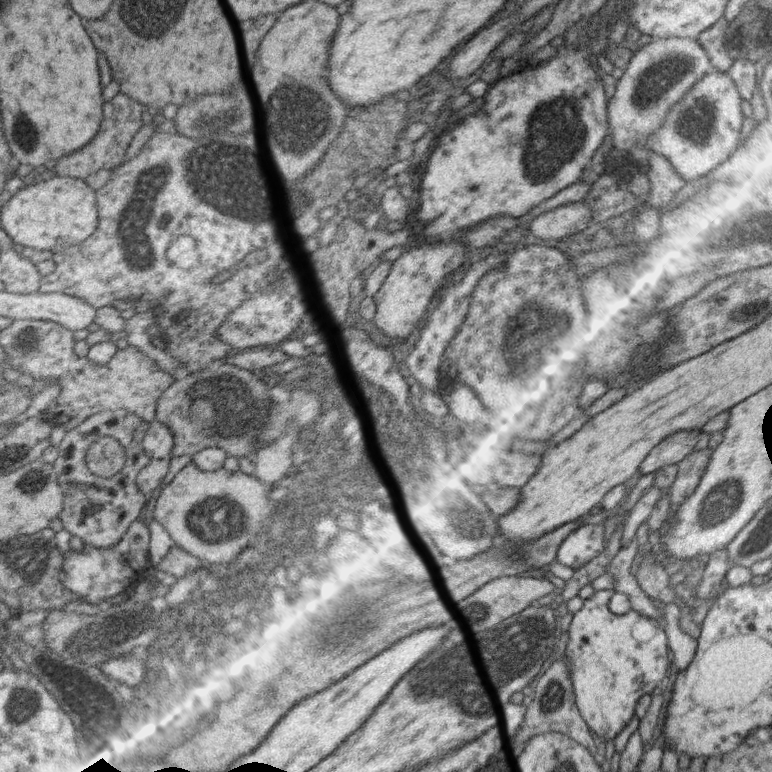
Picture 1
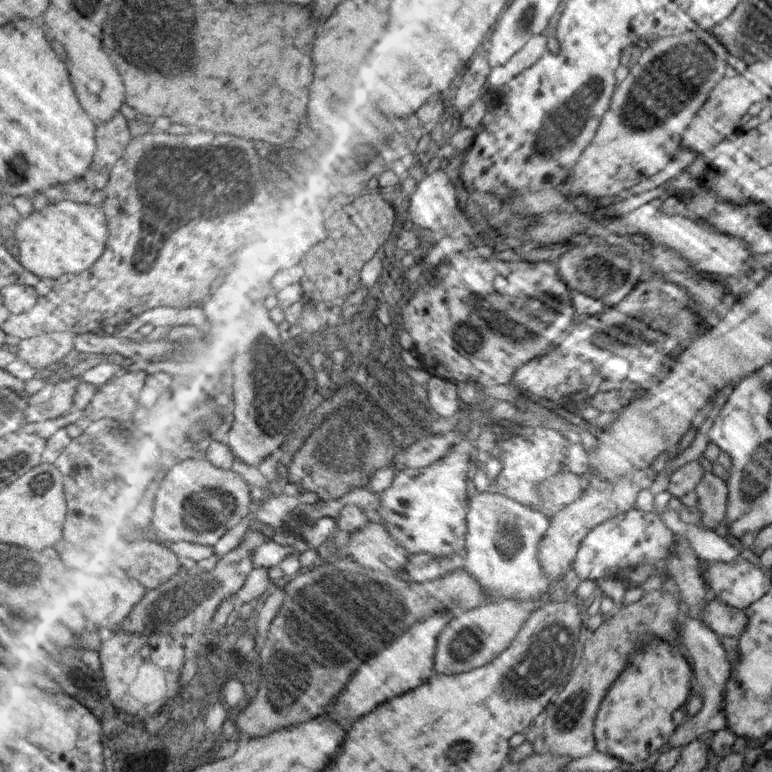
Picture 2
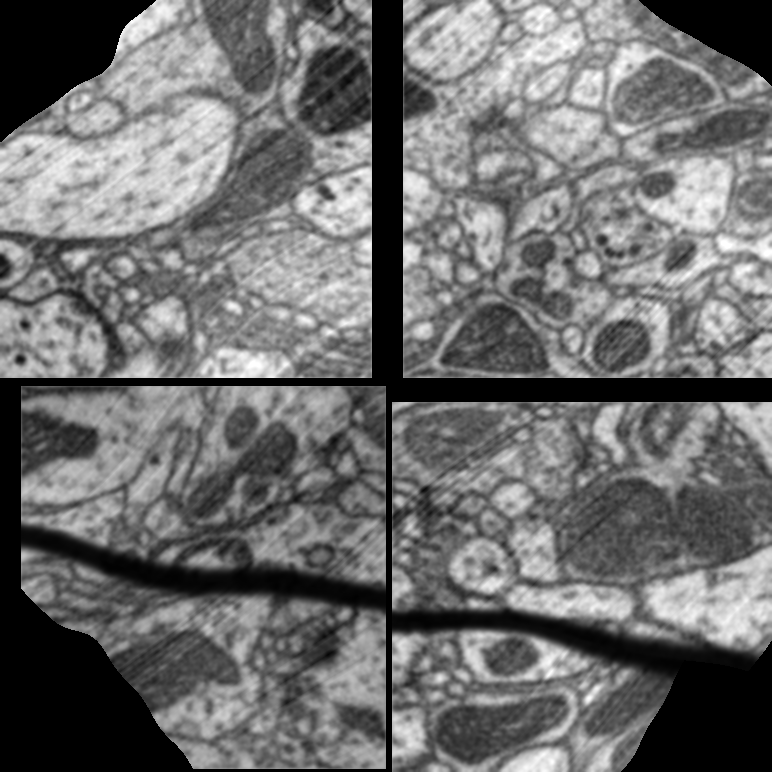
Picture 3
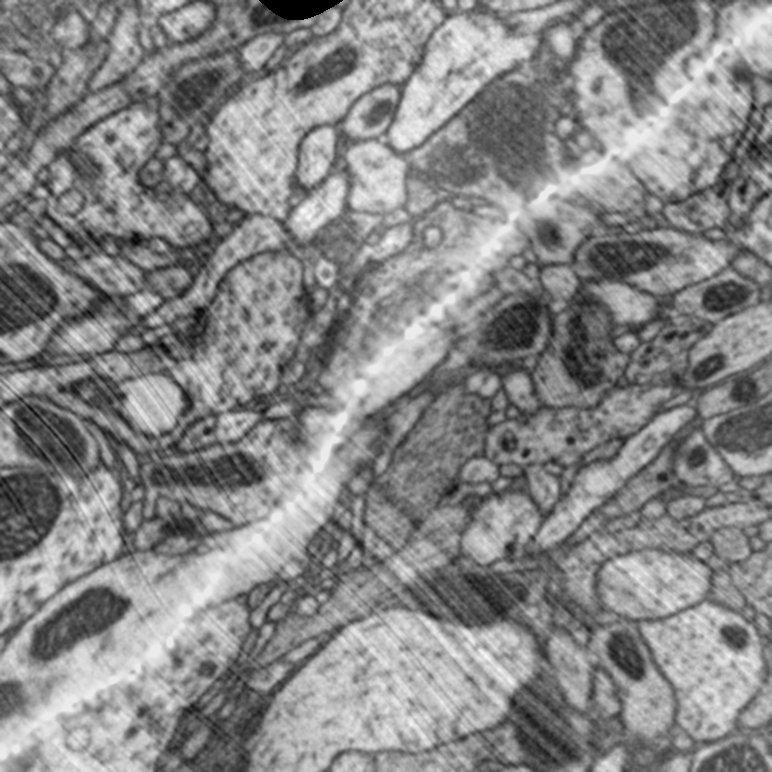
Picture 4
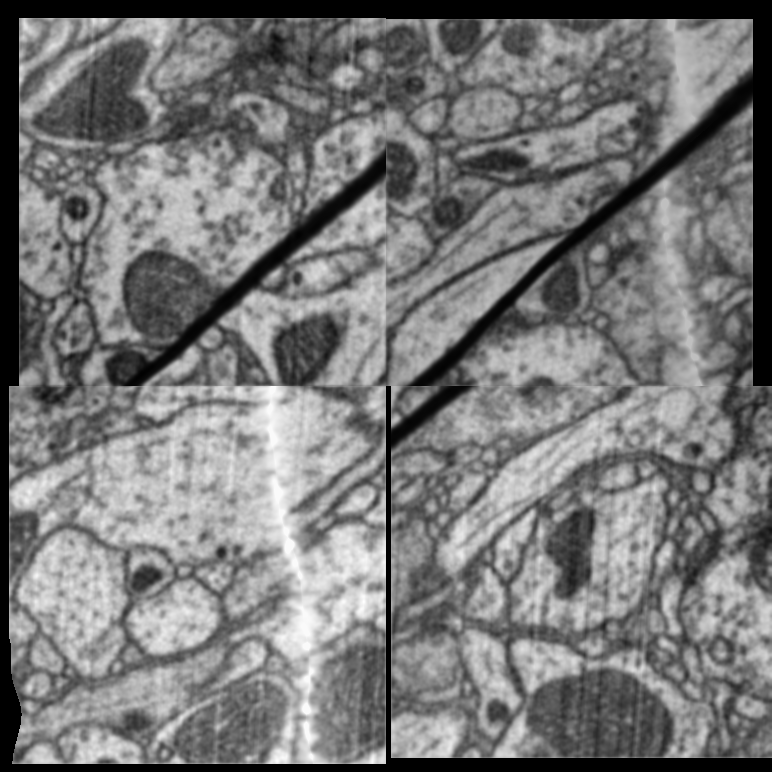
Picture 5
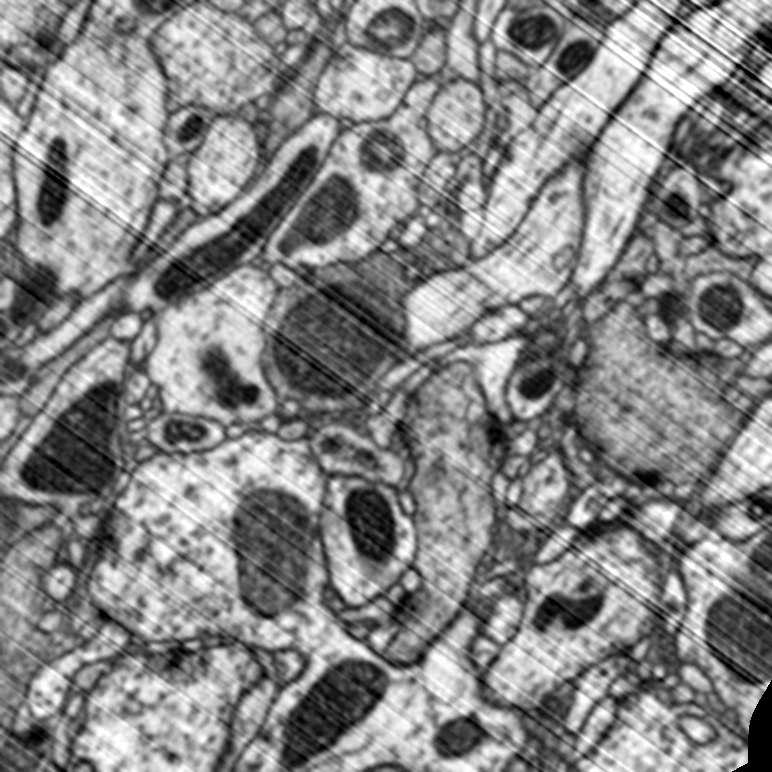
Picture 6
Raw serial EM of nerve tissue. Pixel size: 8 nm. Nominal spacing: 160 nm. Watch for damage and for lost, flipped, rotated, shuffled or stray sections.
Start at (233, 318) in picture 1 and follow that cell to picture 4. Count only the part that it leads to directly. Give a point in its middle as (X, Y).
(497, 526)

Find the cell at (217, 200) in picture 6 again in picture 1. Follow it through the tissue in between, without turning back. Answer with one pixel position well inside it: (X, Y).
(57, 214)

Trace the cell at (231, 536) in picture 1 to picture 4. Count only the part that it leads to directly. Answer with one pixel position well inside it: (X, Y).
(658, 263)

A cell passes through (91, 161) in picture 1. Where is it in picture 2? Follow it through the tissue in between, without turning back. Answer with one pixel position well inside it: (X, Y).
(110, 139)

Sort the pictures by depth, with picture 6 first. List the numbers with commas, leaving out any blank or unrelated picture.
6, 5, 4, 3, 2, 1

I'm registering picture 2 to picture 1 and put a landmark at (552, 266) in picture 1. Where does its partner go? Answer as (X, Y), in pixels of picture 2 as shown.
(534, 270)

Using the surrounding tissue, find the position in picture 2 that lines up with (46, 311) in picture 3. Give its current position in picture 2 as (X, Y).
(527, 83)

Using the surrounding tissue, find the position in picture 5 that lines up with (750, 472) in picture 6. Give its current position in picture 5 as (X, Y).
(462, 719)

